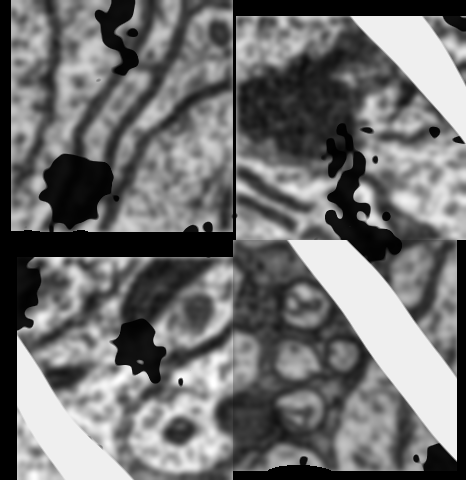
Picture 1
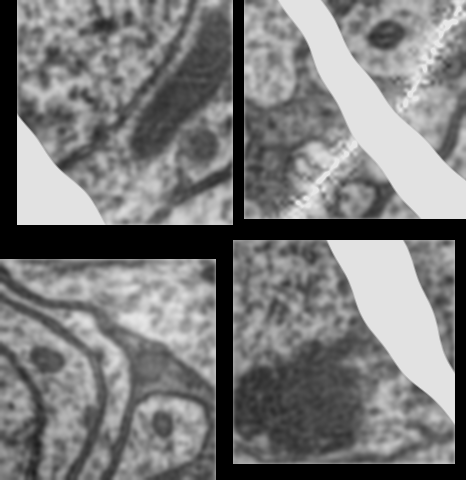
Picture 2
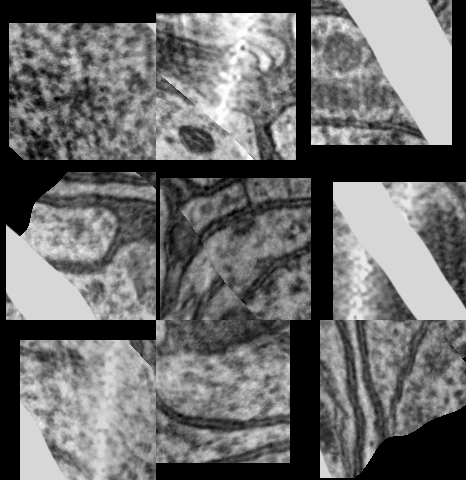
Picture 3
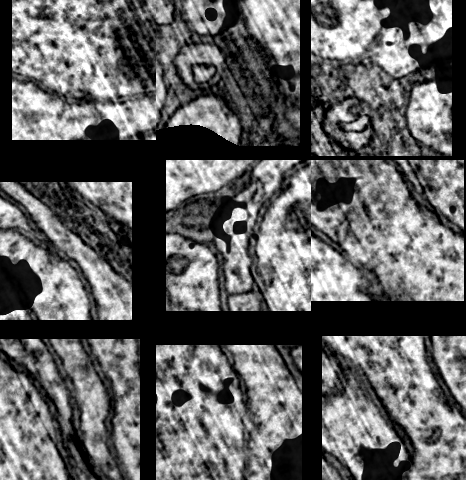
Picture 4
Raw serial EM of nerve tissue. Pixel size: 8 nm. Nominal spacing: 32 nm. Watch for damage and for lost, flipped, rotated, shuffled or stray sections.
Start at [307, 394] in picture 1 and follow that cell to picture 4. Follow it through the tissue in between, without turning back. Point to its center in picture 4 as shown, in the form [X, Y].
[206, 54]

